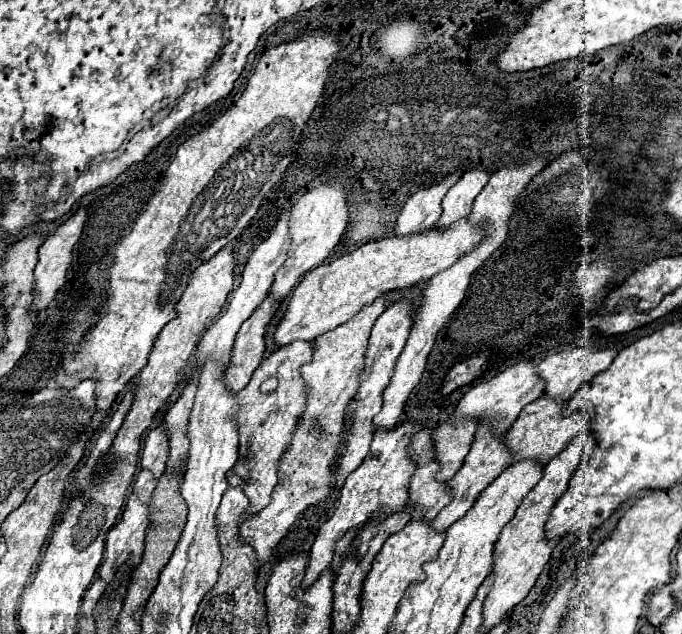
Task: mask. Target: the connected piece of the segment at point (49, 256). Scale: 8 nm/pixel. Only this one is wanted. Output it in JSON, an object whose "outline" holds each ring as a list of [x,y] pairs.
{"outline":[[[78,207],[74,215],[70,215],[64,223],[56,227],[54,233],[46,237],[42,247],[38,249],[38,265],[34,269],[36,277],[36,301],[34,309],[44,309],[54,299],[56,291],[64,285],[66,269],[72,261],[72,249],[82,235],[82,227],[86,221],[84,207]]]}

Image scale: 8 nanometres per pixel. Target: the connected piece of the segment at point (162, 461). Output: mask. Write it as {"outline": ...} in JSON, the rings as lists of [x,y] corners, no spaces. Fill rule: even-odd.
{"outline":[[[162,427],[152,429],[146,439],[144,439],[144,449],[142,449],[142,459],[140,465],[142,469],[150,469],[154,477],[164,473],[166,467],[166,457],[168,457],[168,441],[166,433]]]}

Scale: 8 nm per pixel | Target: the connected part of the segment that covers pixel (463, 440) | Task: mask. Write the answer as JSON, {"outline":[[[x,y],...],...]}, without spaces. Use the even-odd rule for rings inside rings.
{"outline":[[[460,417],[460,421],[450,419],[434,431],[436,459],[440,461],[440,473],[436,477],[440,481],[448,481],[456,475],[456,471],[464,463],[464,457],[470,451],[474,433],[476,421],[468,421],[468,417]]]}

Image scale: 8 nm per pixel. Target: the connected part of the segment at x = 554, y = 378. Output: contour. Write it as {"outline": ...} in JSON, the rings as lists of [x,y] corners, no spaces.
{"outline":[[[572,347],[554,353],[538,365],[540,377],[546,381],[544,393],[556,399],[570,399],[576,389],[586,385],[596,373],[602,373],[616,359],[618,349],[586,349]]]}

